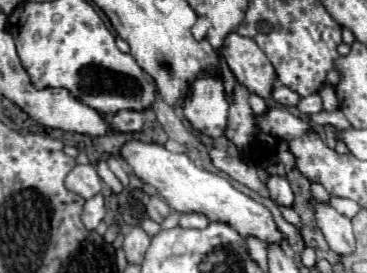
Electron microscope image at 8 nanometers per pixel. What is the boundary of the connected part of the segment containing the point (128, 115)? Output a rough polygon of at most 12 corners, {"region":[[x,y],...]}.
{"region":[[120,110],[112,116],[118,132],[140,132],[142,112]]}

